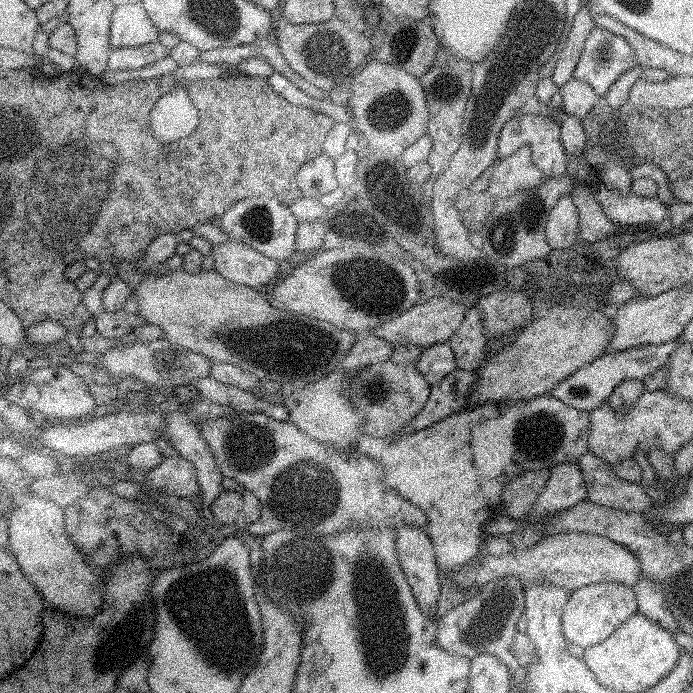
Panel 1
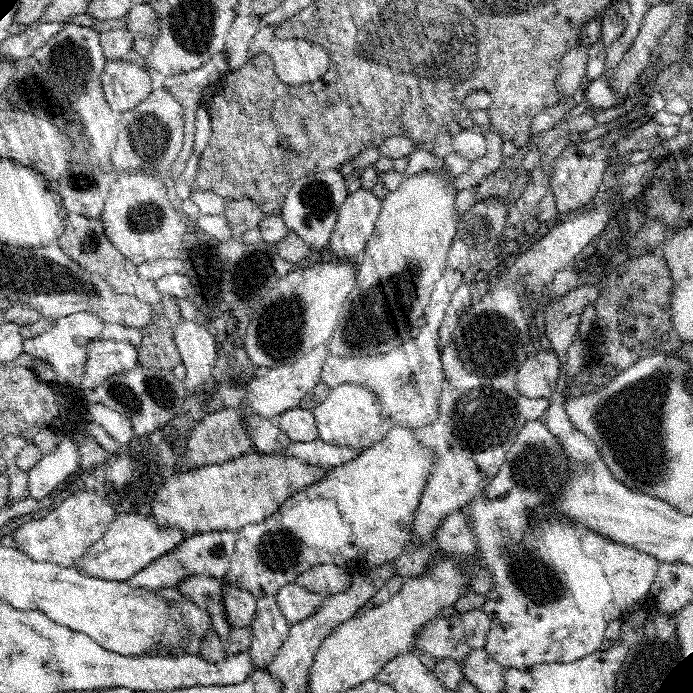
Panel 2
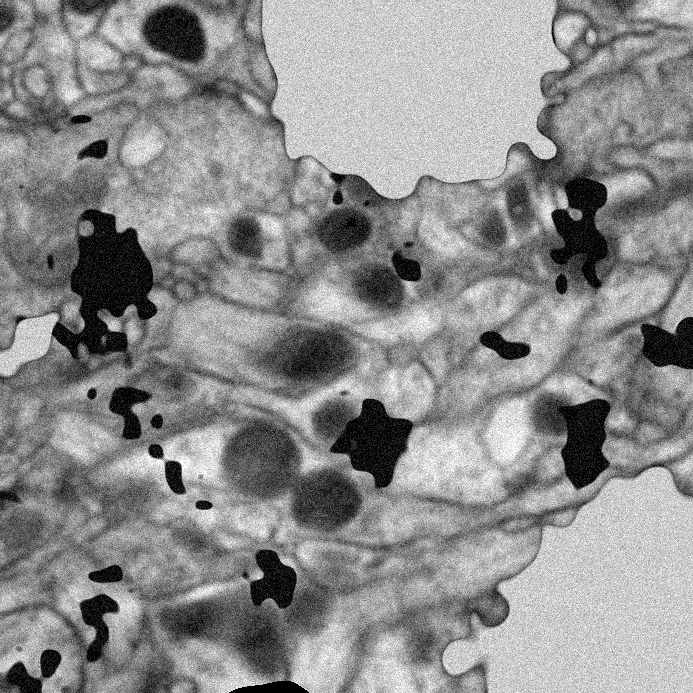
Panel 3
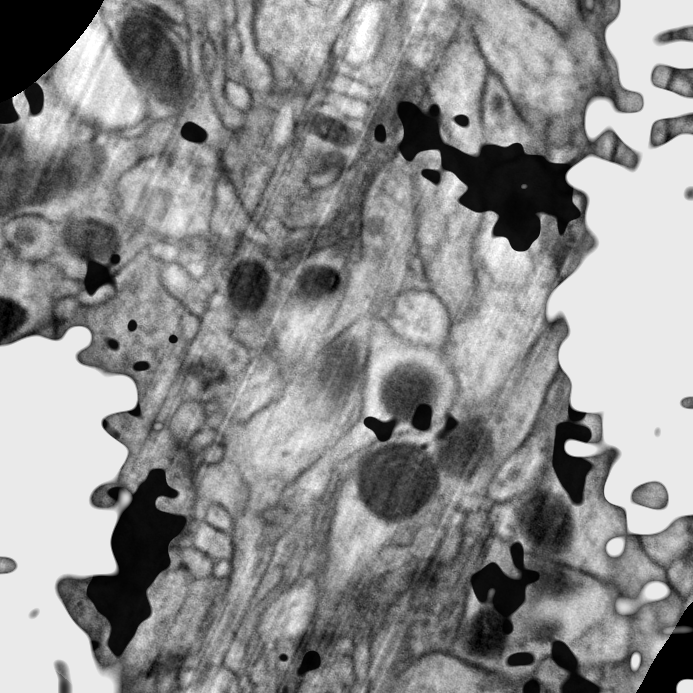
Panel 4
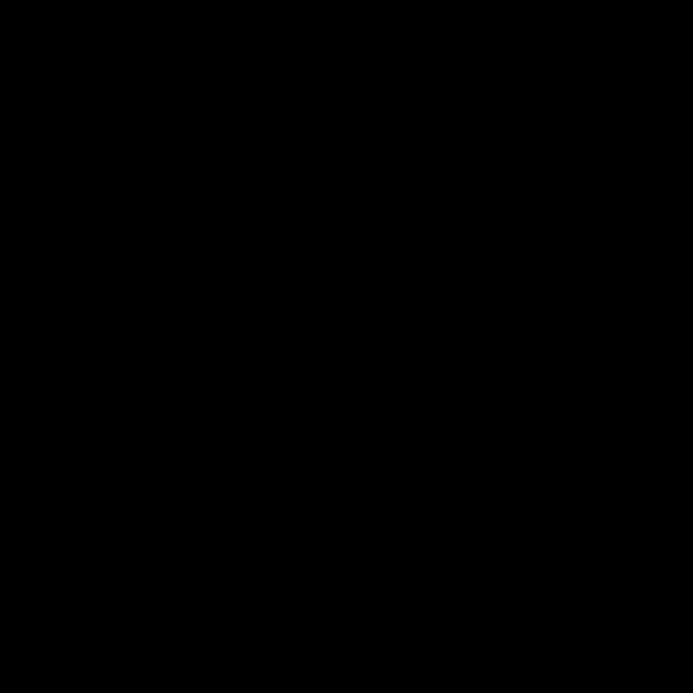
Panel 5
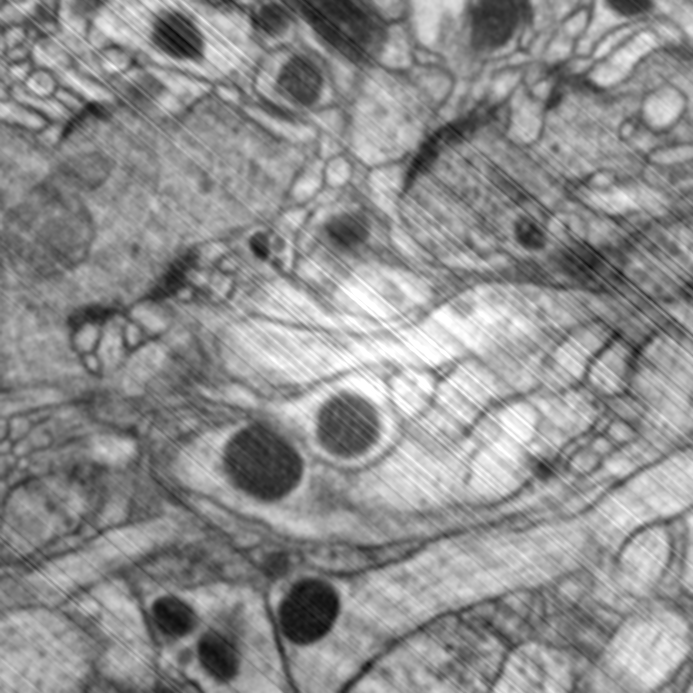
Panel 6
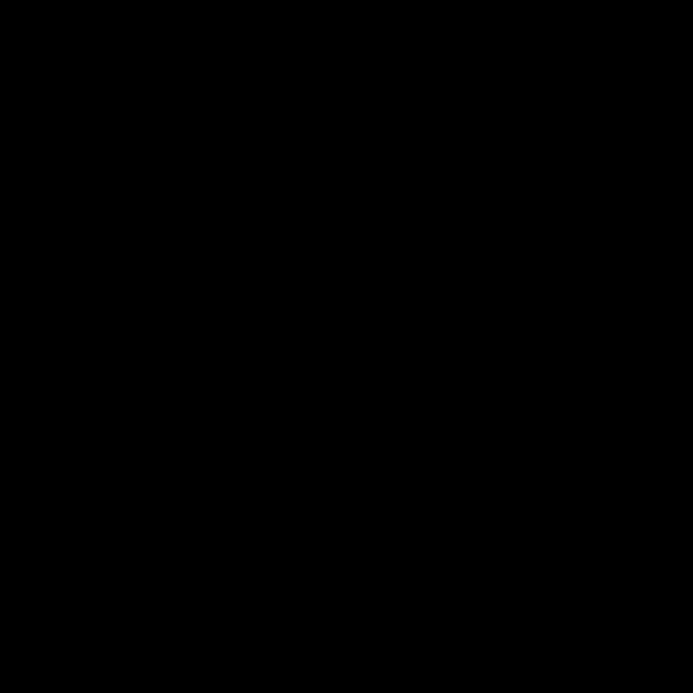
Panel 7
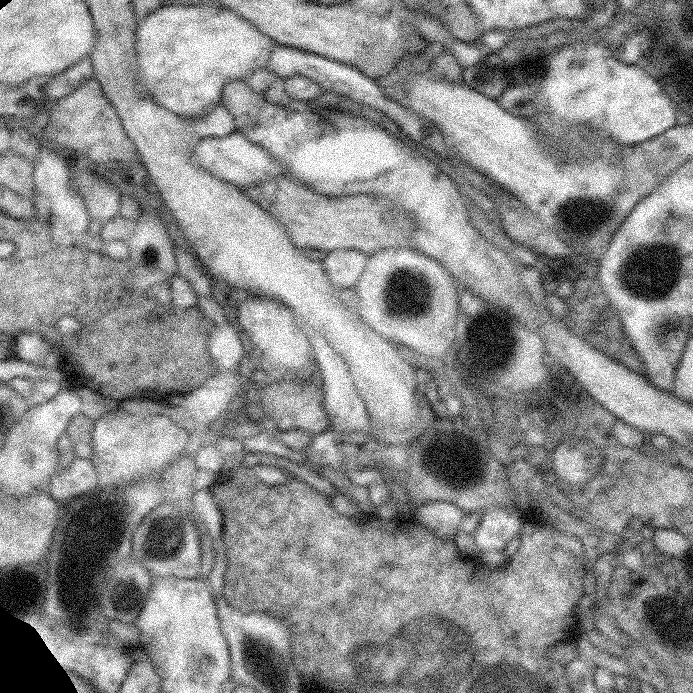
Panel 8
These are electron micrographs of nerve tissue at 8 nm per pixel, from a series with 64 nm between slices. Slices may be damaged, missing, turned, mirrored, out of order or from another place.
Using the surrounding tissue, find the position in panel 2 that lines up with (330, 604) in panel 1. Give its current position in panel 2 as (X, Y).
(544, 511)

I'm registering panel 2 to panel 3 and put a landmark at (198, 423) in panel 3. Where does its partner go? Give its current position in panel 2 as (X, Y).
(495, 272)

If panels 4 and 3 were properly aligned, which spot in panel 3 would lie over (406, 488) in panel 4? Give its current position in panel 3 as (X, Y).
(260, 473)

